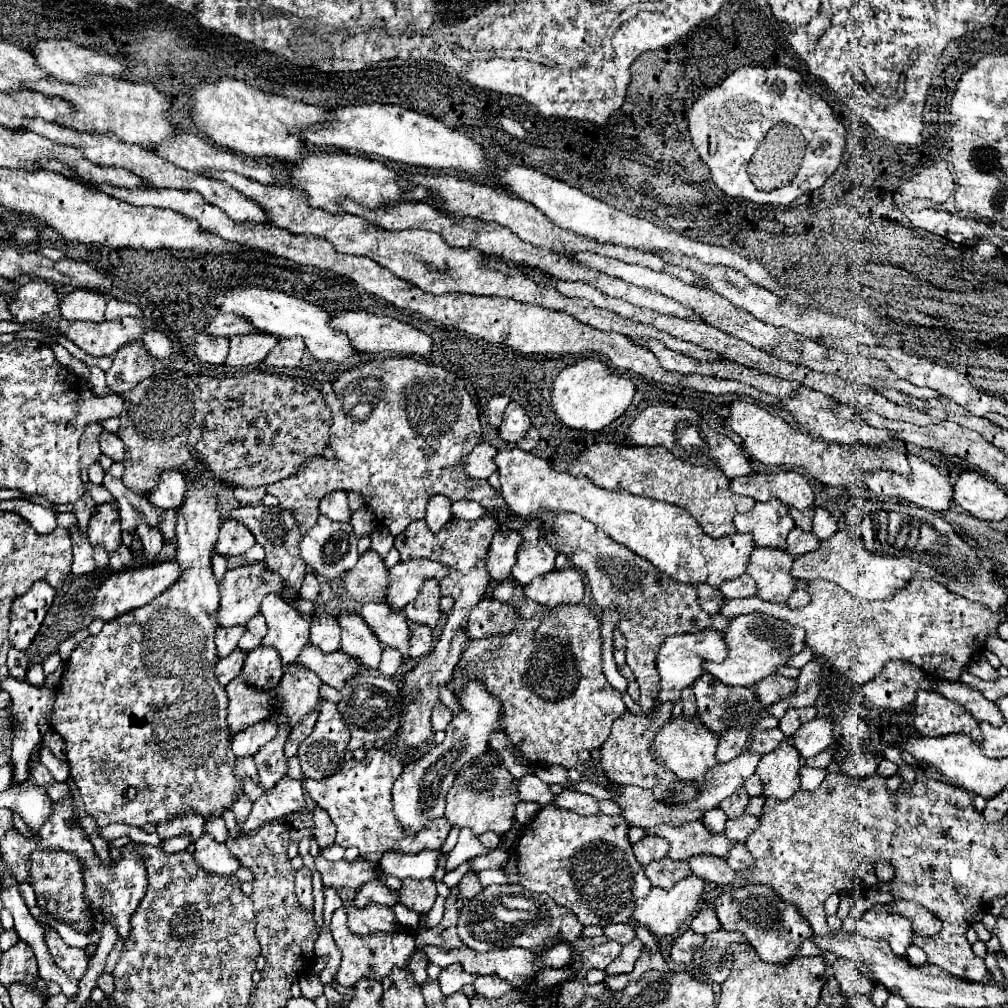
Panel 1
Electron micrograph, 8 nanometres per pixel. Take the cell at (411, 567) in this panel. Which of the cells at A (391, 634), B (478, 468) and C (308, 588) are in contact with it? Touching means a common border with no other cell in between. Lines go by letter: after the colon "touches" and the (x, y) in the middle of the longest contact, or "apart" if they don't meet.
A: touches (392, 607)
B: apart
C: apart

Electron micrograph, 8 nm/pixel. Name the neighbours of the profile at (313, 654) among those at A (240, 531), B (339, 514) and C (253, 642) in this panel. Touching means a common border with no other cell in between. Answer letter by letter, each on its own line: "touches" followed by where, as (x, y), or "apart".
A: apart
B: apart
C: apart

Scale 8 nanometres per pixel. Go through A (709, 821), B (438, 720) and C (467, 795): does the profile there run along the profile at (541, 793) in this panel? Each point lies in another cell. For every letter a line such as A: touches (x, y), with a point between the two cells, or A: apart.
A: apart
B: apart
C: touches (518, 790)

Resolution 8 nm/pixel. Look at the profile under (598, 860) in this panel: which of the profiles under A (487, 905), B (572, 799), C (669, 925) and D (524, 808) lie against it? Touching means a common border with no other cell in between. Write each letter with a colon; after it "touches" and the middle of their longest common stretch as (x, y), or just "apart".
A: touches (550, 898)
B: touches (574, 811)
C: touches (635, 903)
D: touches (531, 818)

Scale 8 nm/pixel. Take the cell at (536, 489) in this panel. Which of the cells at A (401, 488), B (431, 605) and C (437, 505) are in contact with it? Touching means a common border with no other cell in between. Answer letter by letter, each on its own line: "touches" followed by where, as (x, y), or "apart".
A: touches (504, 502)
B: apart
C: apart

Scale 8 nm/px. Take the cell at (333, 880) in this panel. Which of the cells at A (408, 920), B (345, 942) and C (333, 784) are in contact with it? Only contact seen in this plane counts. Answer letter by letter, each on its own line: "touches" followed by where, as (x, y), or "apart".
A: apart
B: apart
C: touches (368, 859)

